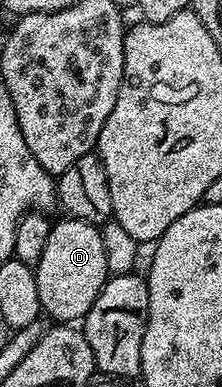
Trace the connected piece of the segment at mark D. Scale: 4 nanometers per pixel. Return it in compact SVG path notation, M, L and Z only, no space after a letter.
M72 218L56 221L51 234L47 234L47 246L43 249L43 258L39 258L35 271L42 313L46 317L50 316L53 322L84 321L111 275L100 227Z

